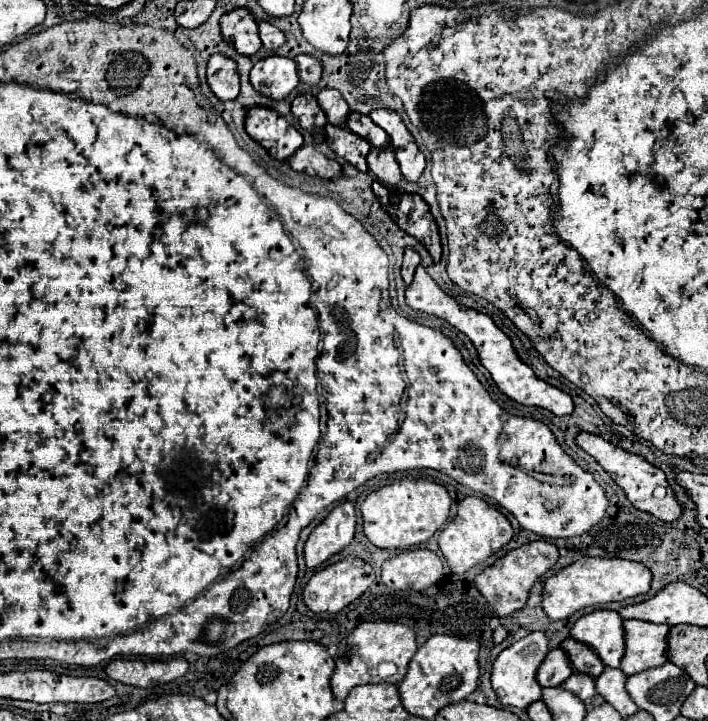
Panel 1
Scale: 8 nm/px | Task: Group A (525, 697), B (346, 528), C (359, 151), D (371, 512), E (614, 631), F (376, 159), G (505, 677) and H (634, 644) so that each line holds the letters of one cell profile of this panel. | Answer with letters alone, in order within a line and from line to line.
A G
B
C
D
E
F
H

